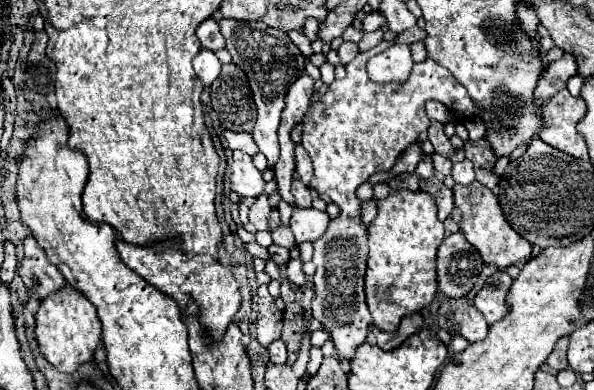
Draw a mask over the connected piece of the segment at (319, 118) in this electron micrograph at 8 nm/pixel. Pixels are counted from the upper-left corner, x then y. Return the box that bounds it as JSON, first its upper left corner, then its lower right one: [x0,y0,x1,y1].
[302,41,478,361]

